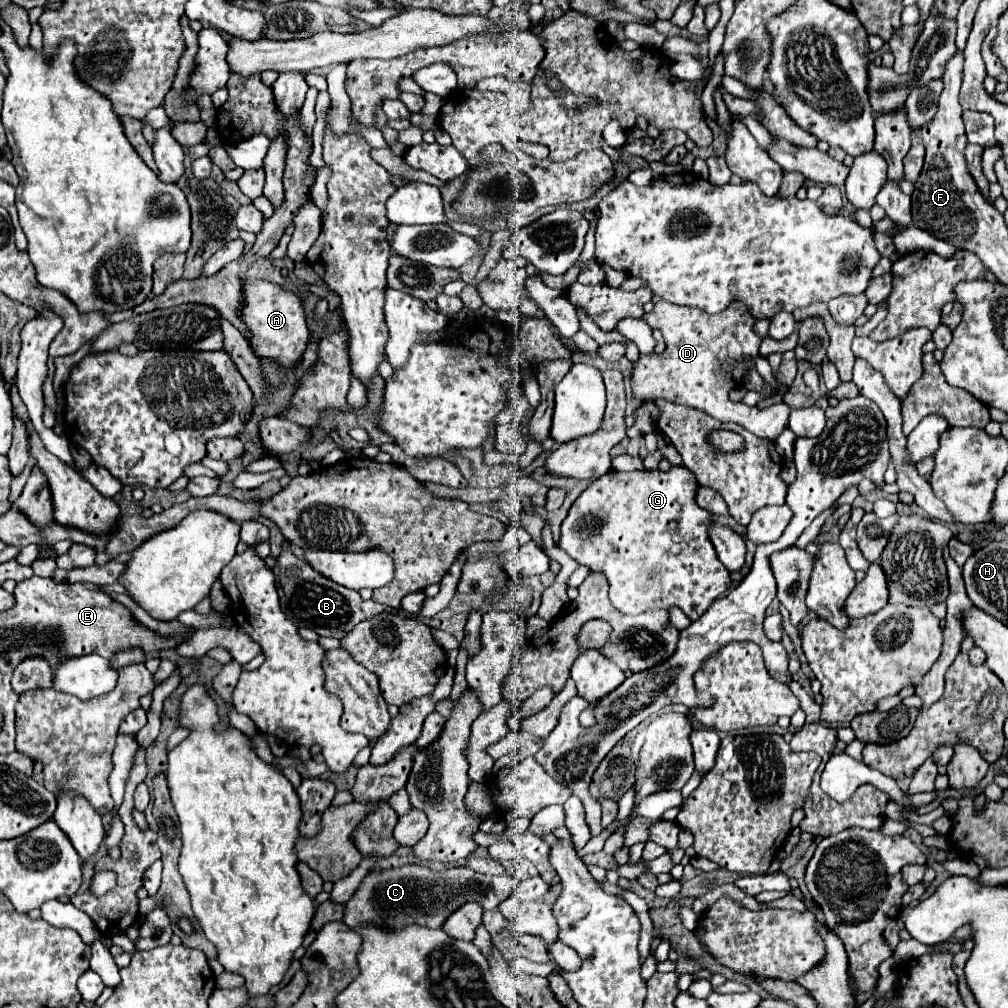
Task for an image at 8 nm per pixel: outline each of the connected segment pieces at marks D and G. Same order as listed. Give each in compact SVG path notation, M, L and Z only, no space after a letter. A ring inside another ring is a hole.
M659 300L653 310L643 316L643 320L651 328L663 332L667 350L663 354L641 356L641 360L633 364L631 384L633 394L639 400L647 402L661 398L683 406L693 406L721 422L741 424L759 438L777 440L789 418L787 404L781 402L757 410L756 406L729 400L729 390L741 384L747 370L755 368L755 358L759 356L761 344L761 338L753 332L755 318L745 306L741 306L741 302L733 302L719 314L707 314L703 310Z
M673 466L669 472L661 472L661 470L641 470L641 472L611 472L605 474L603 480L595 480L571 506L567 518L561 524L561 538L559 538L559 546L577 562L577 564L587 564L591 572L601 572L605 574L605 578L609 580L611 586L611 602L615 608L619 608L619 612L623 614L641 614L645 610L657 610L657 608L681 608L691 620L697 620L707 606L711 606L711 602L715 602L719 596L723 596L729 586L731 586L731 576L727 572L727 568L719 562L715 548L711 546L711 540L707 536L707 528L709 524L709 512L695 506L695 474L687 468L677 468Z

